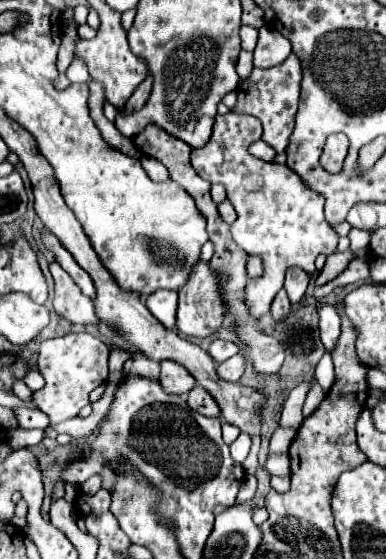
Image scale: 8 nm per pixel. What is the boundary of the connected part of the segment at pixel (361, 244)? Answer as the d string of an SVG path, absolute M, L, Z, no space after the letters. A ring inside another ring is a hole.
M352 228L350 234L348 234L348 238L350 238L350 252L352 252L352 256L356 258L358 252L364 250L364 248L368 246L370 232L366 232L366 230L358 230L358 228Z

